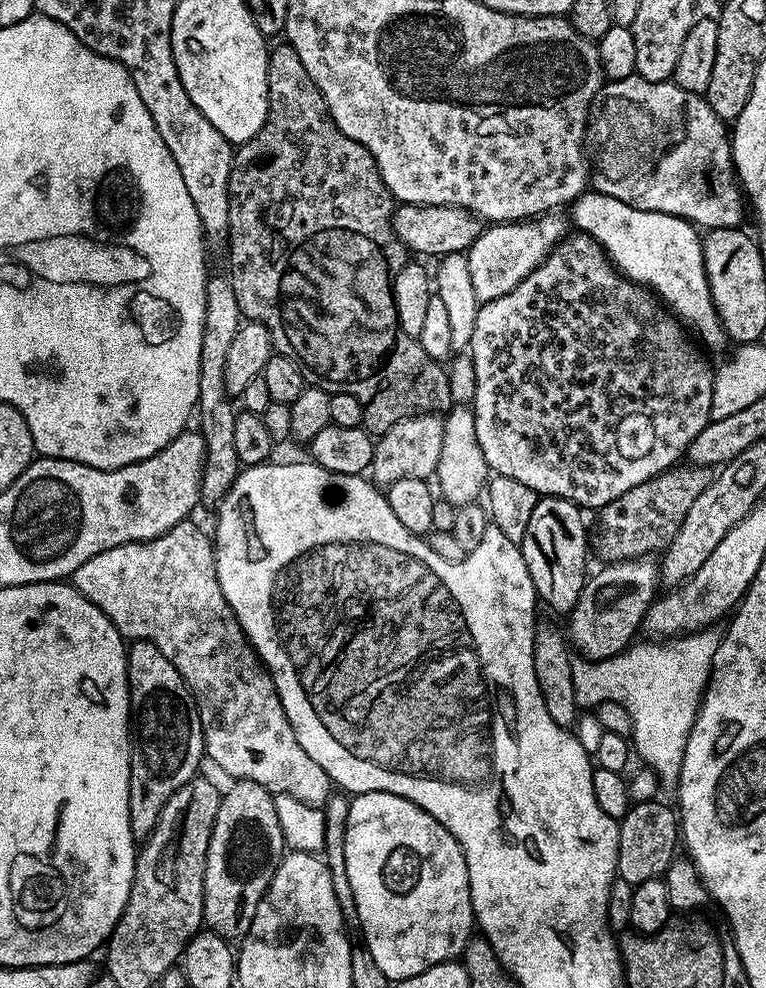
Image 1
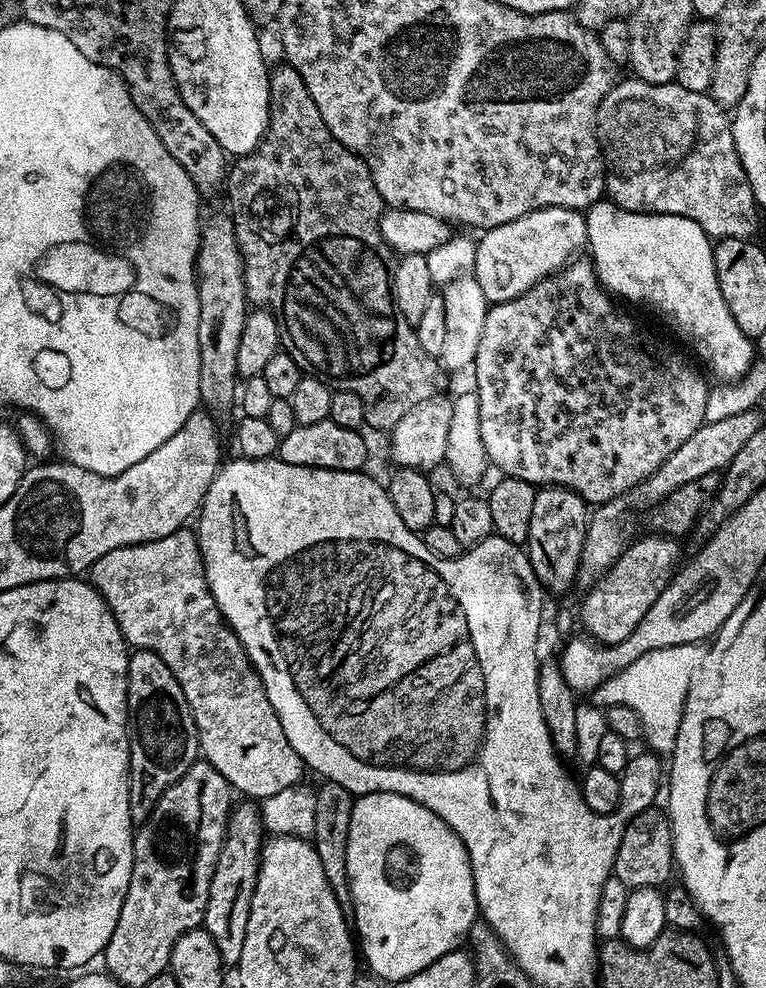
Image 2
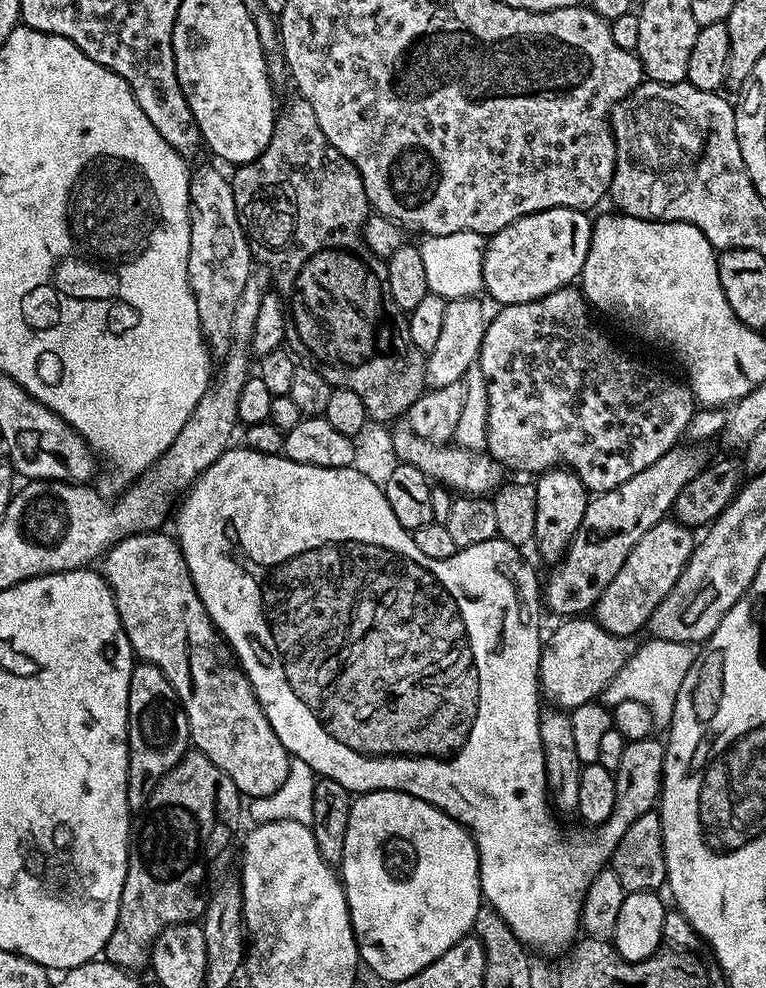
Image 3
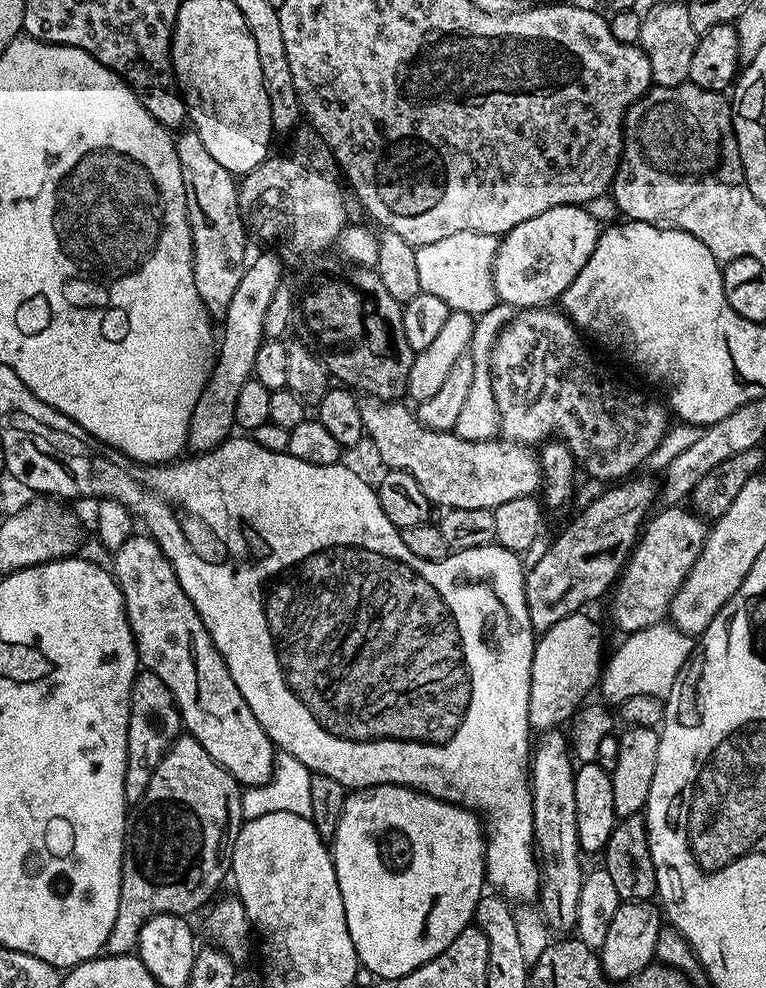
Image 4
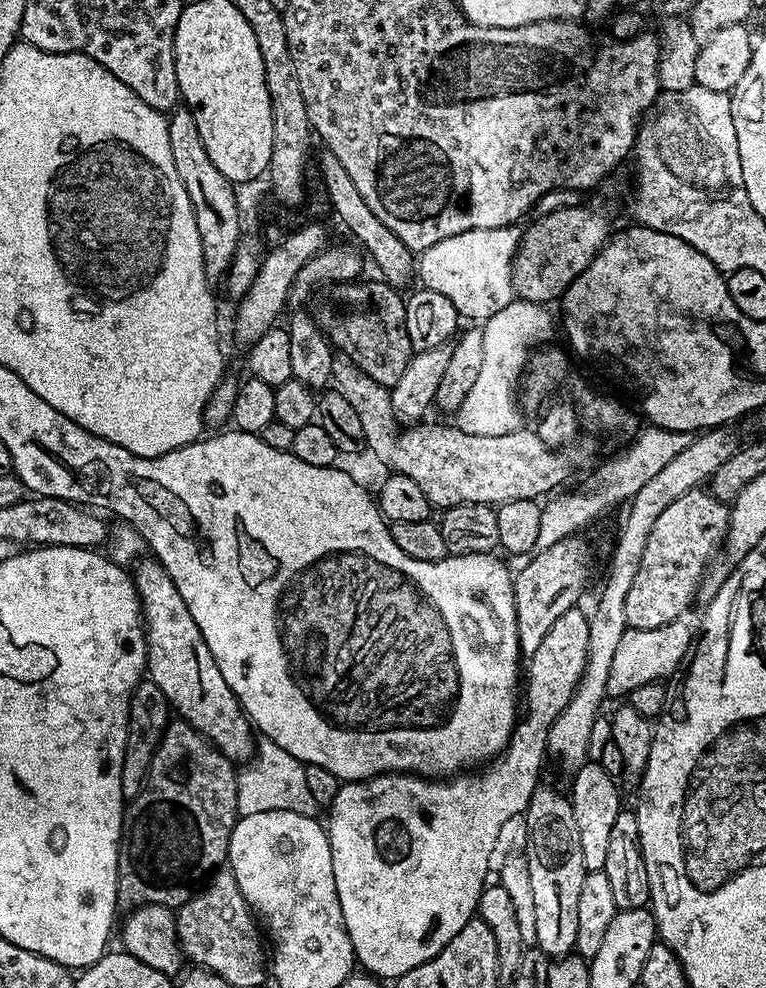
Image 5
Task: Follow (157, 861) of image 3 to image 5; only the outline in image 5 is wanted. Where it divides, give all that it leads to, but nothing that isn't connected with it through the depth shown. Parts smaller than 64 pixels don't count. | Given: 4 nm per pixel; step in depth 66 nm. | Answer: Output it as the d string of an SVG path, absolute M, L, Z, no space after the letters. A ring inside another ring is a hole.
M179 718L169 723L156 748L152 765L148 767L144 787L127 805L124 813L116 883L116 903L121 909L141 908L143 904L179 909L227 861L228 839L238 819L237 775L237 765L225 758L202 733L194 730L194 726Z

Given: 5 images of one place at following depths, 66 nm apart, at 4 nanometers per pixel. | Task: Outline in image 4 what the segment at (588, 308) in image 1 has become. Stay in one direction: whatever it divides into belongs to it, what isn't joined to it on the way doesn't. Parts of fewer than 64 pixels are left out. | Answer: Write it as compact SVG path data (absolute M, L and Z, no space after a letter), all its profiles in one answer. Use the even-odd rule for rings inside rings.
M545 306L517 311L504 325L496 345L492 347L490 367L494 402L500 419L499 435L516 444L529 446L540 446L545 441L559 438L572 451L577 465L588 471L589 477L603 482L623 481L631 477L637 471L635 468L643 465L662 442L670 427L669 409L659 399L644 400L642 393L623 388L616 380L607 380L600 373L580 329L563 311L556 309L555 312L554 309Z

